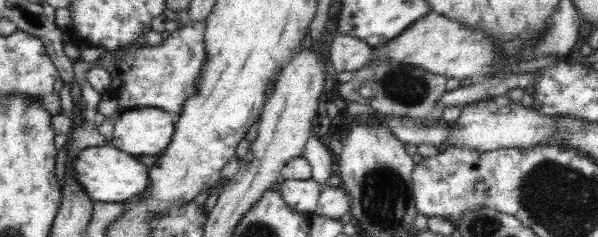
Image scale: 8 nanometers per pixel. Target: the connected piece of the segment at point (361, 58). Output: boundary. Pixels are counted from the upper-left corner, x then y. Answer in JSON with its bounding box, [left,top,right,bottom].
[328,34,373,73]

